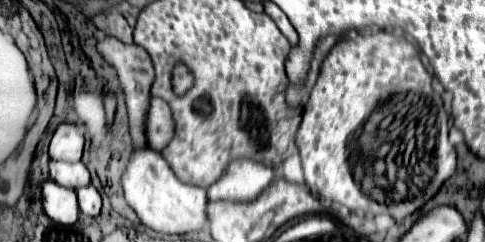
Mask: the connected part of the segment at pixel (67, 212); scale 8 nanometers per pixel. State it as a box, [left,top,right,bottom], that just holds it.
[43,180,79,224]

